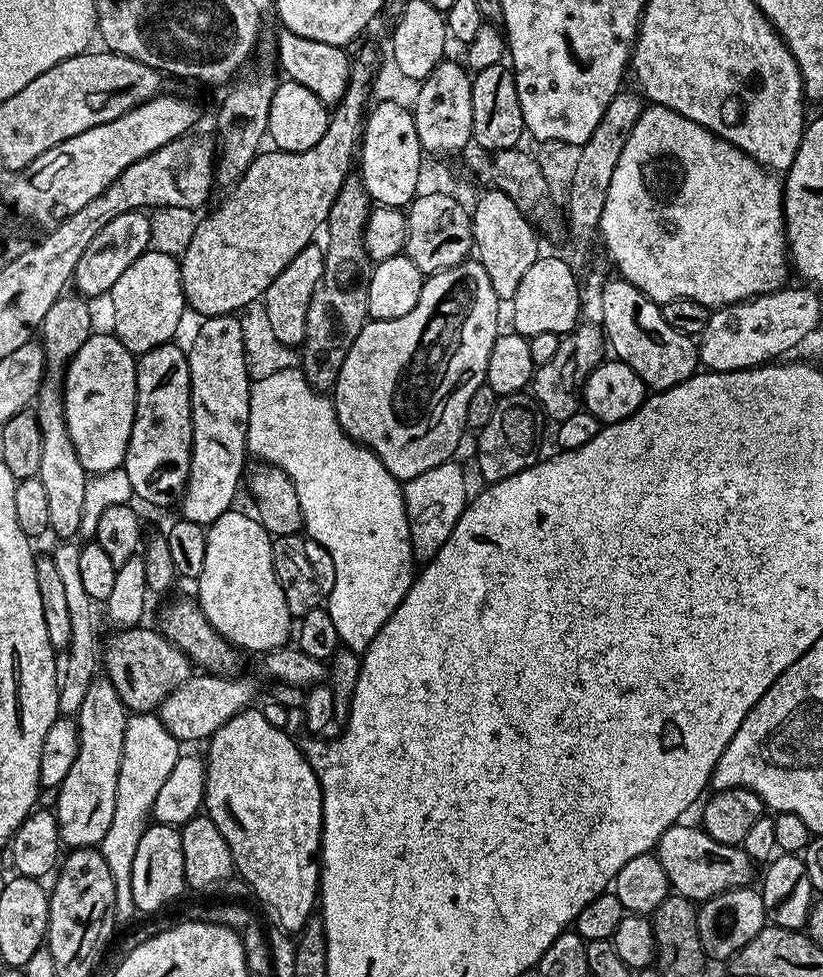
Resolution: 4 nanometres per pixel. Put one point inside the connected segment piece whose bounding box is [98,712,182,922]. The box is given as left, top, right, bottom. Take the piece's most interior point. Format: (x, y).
(149, 751)

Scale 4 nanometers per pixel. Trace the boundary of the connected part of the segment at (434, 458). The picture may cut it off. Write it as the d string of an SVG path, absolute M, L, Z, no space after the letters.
M469 258L458 266L431 273L410 314L389 320L369 319L354 338L336 379L336 417L344 433L370 449L396 480L418 478L418 474L426 474L426 470L434 470L457 455L456 447L466 433L466 406L470 406L474 390L486 383L490 350L501 331L500 308L502 301L490 286L490 274L479 260Z

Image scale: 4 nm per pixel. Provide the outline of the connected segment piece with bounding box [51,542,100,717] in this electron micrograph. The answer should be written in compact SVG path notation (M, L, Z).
M72 542L57 543L56 552L51 553L54 566L58 566L58 574L66 590L66 603L70 609L70 643L65 653L67 655L66 666L64 668L63 665L60 678L59 712L60 715L71 717L79 713L90 682L96 678L100 666L98 640L96 644L96 616L92 613L94 601L82 587L82 577L78 567L80 548L74 544Z

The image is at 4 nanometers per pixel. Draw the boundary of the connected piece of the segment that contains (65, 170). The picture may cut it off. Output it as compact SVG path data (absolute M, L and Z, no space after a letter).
M161 94L150 98L126 114L122 114L102 126L94 126L82 134L74 134L74 138L66 138L66 142L58 142L58 146L46 150L46 154L34 158L34 162L30 162L9 179L12 181L5 186L2 197L6 199L8 208L16 208L22 218L33 223L31 234L43 238L53 232L70 214L82 210L82 206L86 206L86 202L94 202L94 198L98 198L98 194L102 194L119 178L122 170L126 170L134 162L154 154L154 150L166 146L172 140L189 135L199 116L199 110L190 101L183 100L180 96Z

